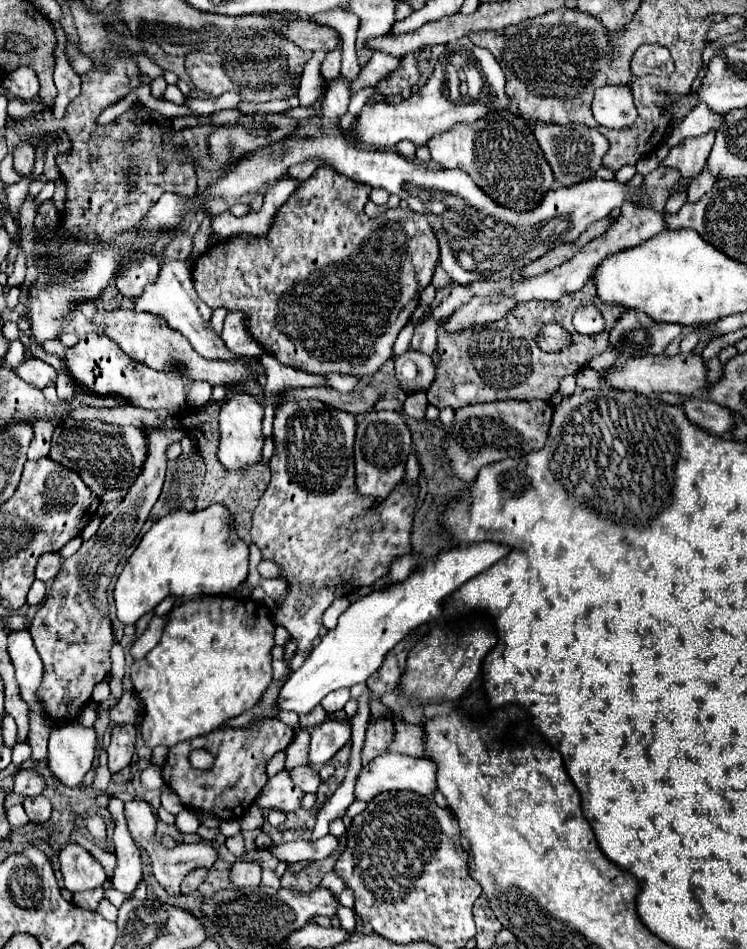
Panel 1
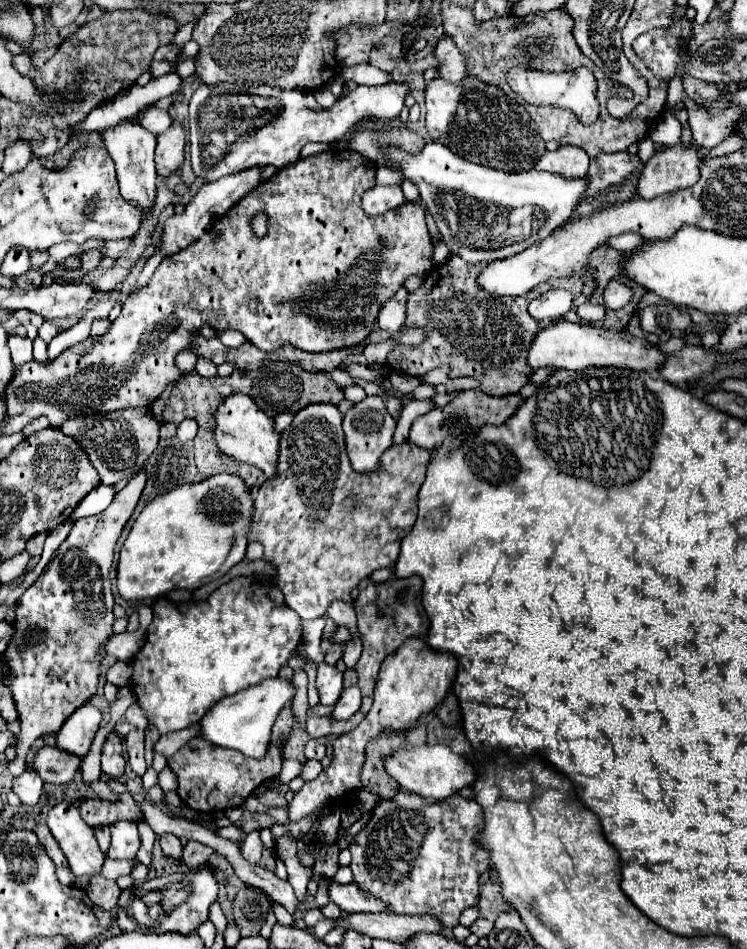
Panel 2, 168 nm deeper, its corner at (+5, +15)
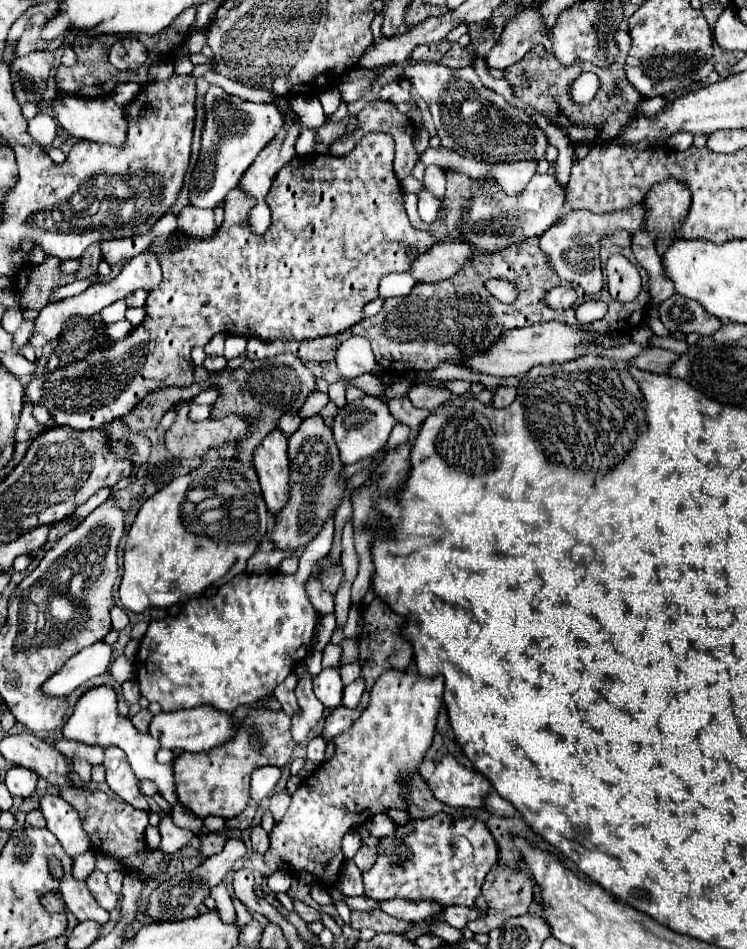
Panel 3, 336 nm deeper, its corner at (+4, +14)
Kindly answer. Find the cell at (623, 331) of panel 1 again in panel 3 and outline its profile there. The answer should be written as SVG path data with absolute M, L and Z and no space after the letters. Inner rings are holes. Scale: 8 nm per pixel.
M673 294L673 298L665 300L659 306L659 320L671 332L675 330L683 334L697 332L701 336L711 336L723 324L719 318L713 318L711 314L707 314L697 302L681 294Z

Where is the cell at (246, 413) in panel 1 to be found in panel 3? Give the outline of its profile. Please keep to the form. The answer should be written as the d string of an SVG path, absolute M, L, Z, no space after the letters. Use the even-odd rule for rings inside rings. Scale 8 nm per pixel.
M271 430L253 450L253 462L263 490L263 498L271 514L277 514L289 494L289 460L287 438L281 430Z

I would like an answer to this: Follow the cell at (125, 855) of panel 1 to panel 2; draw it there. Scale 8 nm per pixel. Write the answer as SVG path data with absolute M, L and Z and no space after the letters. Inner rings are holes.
M120 821L116 825L110 825L110 833L112 833L112 841L110 841L108 857L112 859L136 857L140 849L140 837L138 837L138 829L134 823Z

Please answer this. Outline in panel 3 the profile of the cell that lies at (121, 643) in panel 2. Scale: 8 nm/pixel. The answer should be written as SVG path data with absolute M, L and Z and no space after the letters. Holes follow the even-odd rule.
M103 640L77 652L73 658L69 658L69 662L65 662L65 666L53 678L49 678L49 682L45 684L45 692L69 694L83 682L99 674L105 674L111 664L111 654L113 648Z

